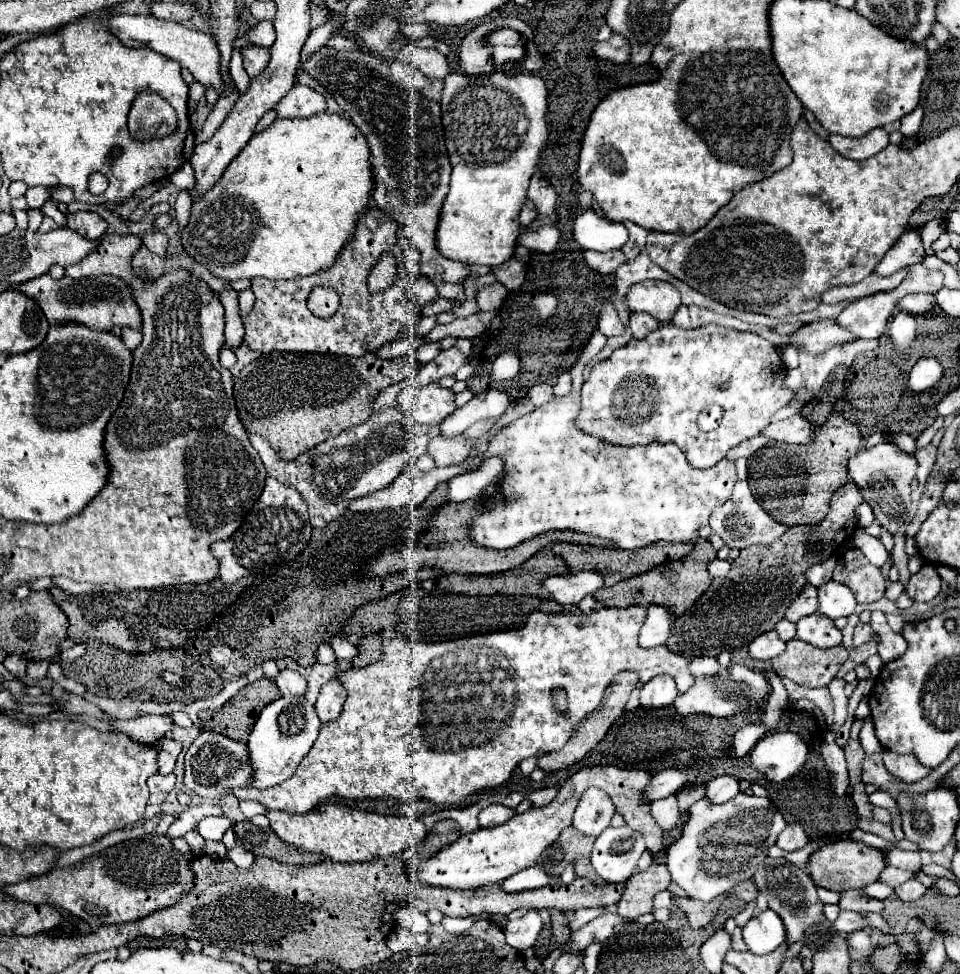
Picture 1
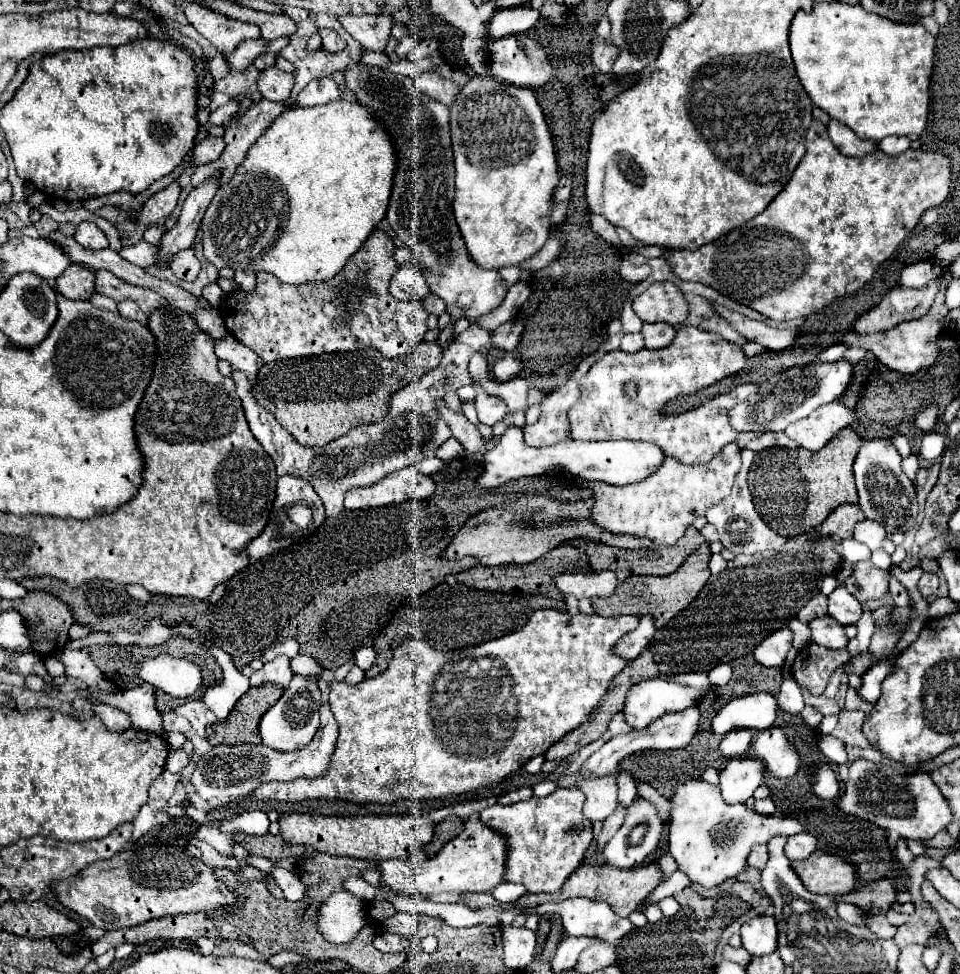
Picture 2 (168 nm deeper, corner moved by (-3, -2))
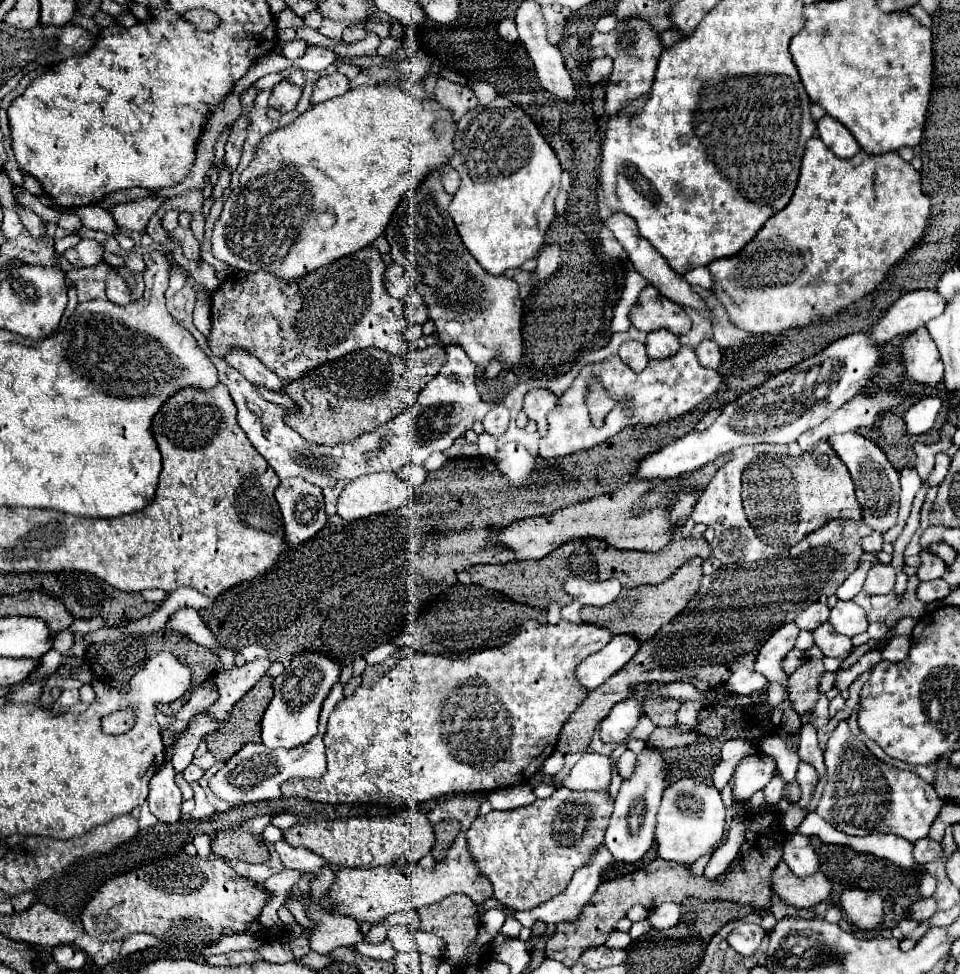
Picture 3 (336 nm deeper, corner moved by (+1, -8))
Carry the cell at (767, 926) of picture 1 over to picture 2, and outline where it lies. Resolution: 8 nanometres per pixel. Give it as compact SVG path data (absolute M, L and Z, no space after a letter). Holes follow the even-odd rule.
M759 915L743 923L741 927L743 947L751 955L767 955L777 951L777 921L771 915Z

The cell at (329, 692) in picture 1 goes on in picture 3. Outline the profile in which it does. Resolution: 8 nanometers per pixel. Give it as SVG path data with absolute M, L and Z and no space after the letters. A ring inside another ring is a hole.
M317 735L309 743L295 747L295 749L269 749L263 743L249 743L239 753L235 753L223 769L219 769L213 779L209 781L209 787L213 793L231 803L251 803L251 801L265 801L265 799L281 799L281 783L289 781L293 777L299 779L315 779L325 773L325 745L323 739Z

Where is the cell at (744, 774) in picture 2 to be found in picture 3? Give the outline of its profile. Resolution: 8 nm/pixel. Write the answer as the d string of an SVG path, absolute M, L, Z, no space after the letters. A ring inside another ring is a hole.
M755 753L755 755L743 759L733 775L733 779L735 779L733 797L737 801L749 799L753 793L761 791L773 779L775 773L777 773L775 757Z

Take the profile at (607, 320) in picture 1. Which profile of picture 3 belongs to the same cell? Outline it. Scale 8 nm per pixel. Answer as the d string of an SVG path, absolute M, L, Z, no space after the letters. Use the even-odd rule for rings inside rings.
M625 341L619 349L619 357L633 369L633 371L643 371L649 363L649 357L645 353L645 345L637 341Z

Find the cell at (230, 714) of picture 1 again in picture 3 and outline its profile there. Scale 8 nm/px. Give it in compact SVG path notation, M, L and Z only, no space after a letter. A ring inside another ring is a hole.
M265 675L259 679L259 685L255 685L253 689L249 689L241 699L239 703L235 703L233 711L231 711L231 717L221 725L221 729L213 731L211 735L205 737L207 741L207 747L209 751L215 755L217 761L227 761L231 759L243 745L247 743L259 743L261 741L261 717L269 705L269 701L273 699L273 687L271 687L271 677Z

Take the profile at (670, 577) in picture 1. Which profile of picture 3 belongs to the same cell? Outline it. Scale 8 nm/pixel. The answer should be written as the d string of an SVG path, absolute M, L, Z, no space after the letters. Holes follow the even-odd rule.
M699 557L687 561L671 579L667 579L659 585L641 585L635 589L623 589L619 593L619 597L613 603L609 603L607 607L583 607L581 621L605 627L613 635L633 635L639 641L647 641L665 623L669 623L677 613L681 613L685 609L685 605L691 601L691 597L697 593L701 577L703 577L701 563L703 561Z

